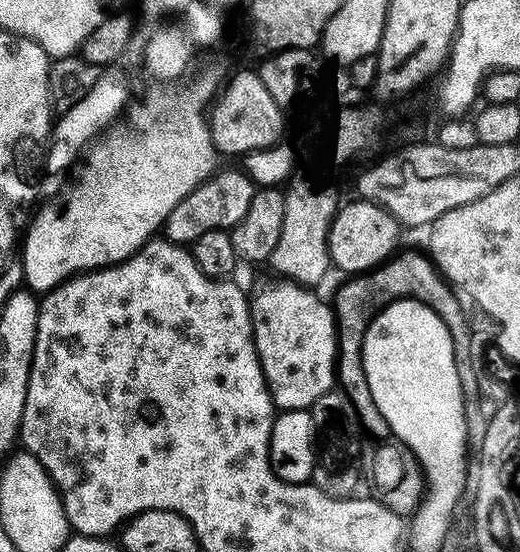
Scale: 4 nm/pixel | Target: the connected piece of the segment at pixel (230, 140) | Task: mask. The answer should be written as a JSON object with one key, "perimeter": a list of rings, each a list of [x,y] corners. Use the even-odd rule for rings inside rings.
{"perimeter":[[[238,72],[225,81],[224,87],[219,91],[212,107],[208,112],[208,123],[210,125],[210,137],[214,147],[219,153],[230,156],[241,155],[243,151],[251,151],[259,145],[261,147],[273,147],[279,141],[279,121],[282,114],[280,107],[268,94],[268,89],[261,81],[259,73]],[[240,144],[243,148],[240,150]]]}

